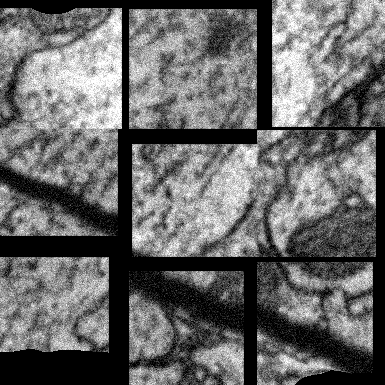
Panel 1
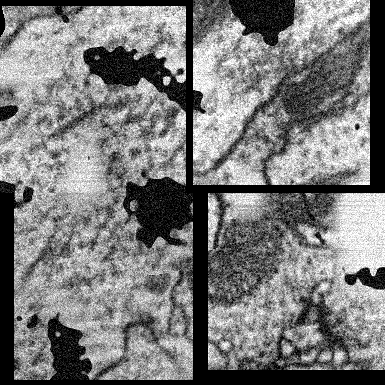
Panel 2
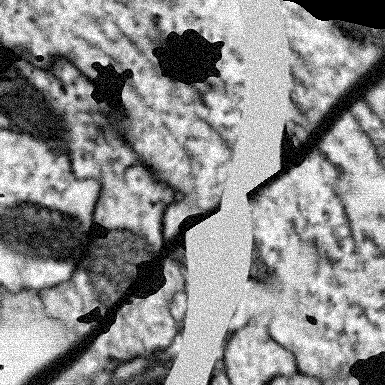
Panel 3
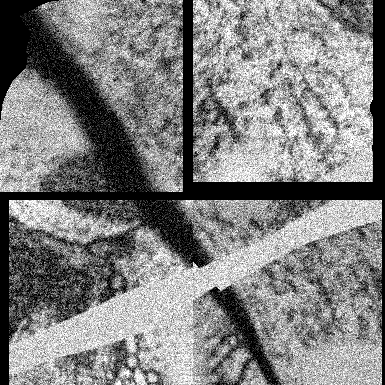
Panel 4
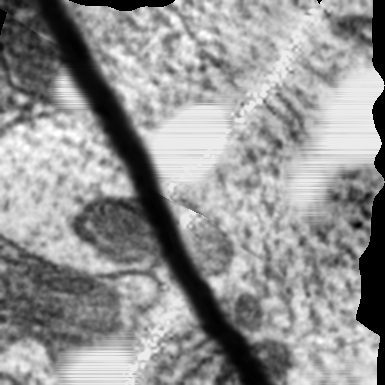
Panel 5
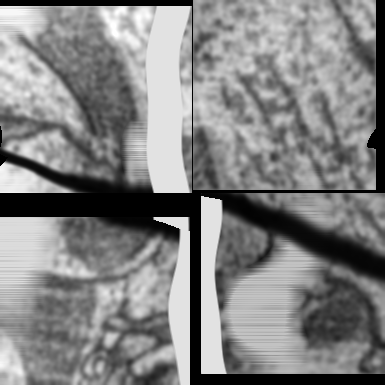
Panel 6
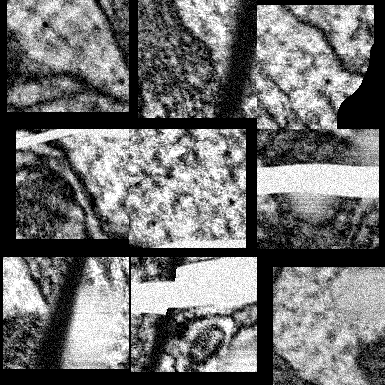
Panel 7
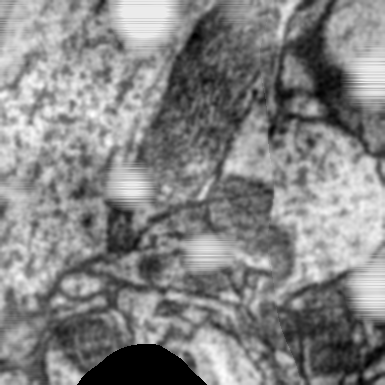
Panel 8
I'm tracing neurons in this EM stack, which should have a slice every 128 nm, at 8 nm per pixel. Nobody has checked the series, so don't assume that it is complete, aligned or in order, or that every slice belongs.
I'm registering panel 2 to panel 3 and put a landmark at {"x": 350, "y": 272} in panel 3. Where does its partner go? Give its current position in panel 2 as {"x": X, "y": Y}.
{"x": 68, "y": 286}

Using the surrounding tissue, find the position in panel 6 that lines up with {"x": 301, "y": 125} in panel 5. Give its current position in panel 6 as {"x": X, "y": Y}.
{"x": 338, "y": 169}

